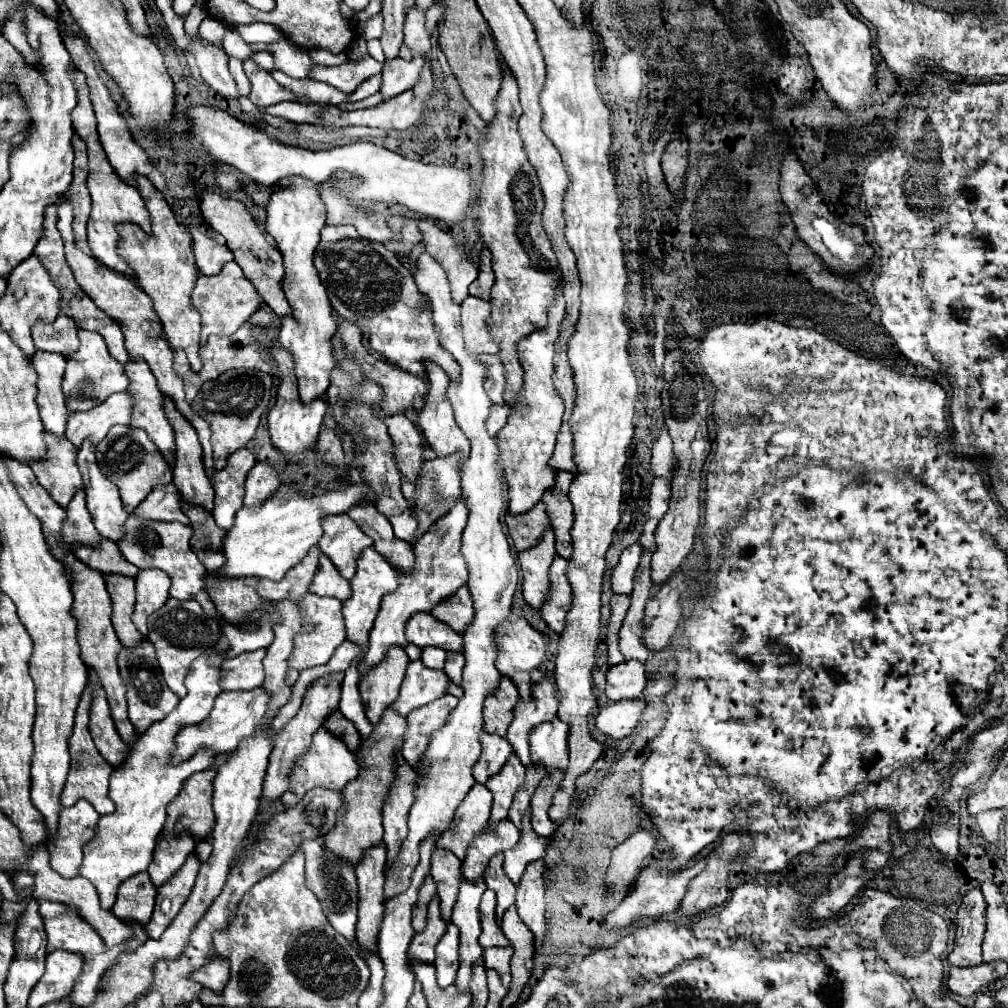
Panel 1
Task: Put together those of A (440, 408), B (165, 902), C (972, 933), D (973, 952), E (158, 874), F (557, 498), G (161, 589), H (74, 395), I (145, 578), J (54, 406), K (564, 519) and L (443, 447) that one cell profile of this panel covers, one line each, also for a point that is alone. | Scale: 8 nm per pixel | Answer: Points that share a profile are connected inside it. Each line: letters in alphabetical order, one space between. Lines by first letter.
A L
B
C D
E
F K
G I
H
J

